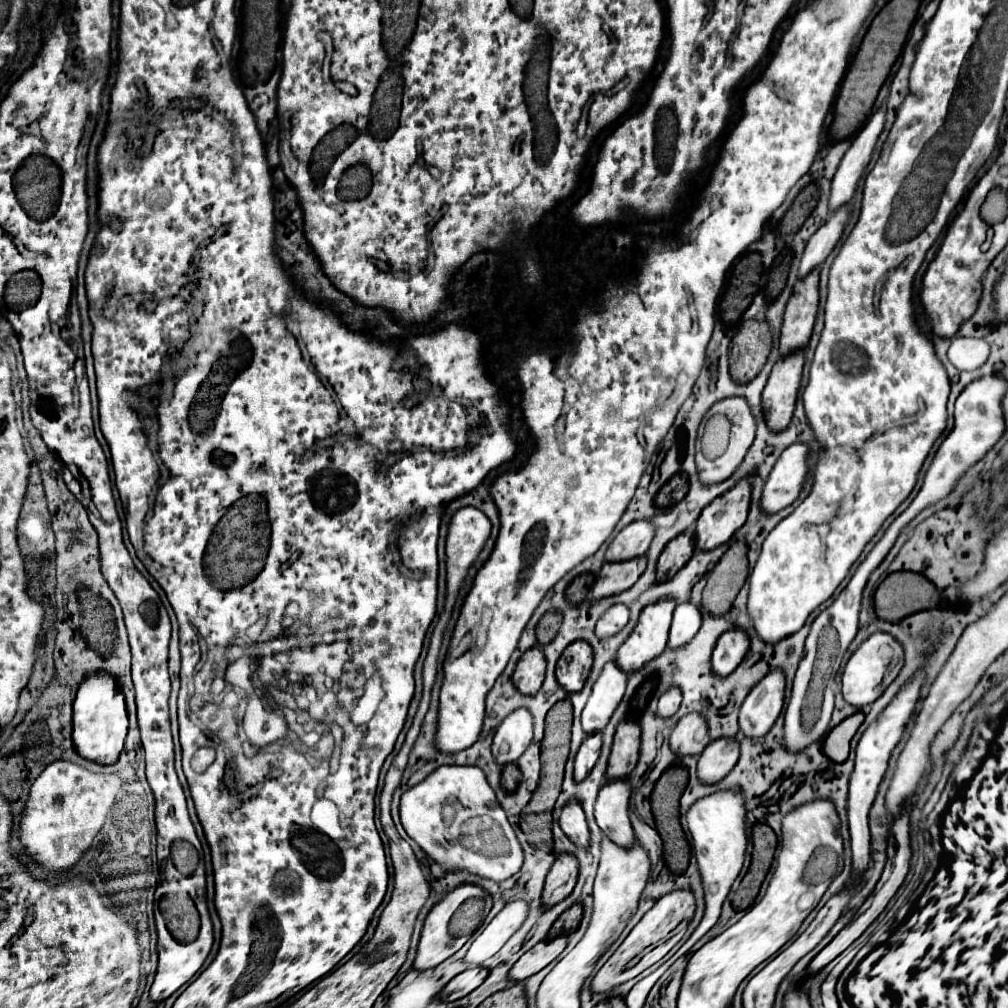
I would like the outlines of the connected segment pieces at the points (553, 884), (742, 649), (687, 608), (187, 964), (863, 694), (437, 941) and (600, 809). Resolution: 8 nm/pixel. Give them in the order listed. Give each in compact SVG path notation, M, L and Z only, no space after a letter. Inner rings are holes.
M568 853L558 855L550 873L546 875L542 891L542 907L550 909L558 901L566 899L576 885L576 877L578 877L578 861Z
M732 629L722 633L712 653L712 673L714 675L730 675L748 651L748 635L740 629Z
M680 603L674 609L672 617L672 627L668 635L668 645L670 649L680 649L680 645L690 643L690 639L698 633L702 623L702 611L696 605L690 603Z
M206 923L190 945L182 945L180 941L158 941L158 973L150 987L150 999L164 1001L190 981L204 965L212 943L212 925Z
M888 633L870 635L852 653L852 657L848 659L848 663L844 667L844 673L842 673L842 695L844 695L844 699L854 707L864 707L868 703L874 703L884 691L882 681L886 679L886 687L888 687L896 679L898 671L902 669L902 663L904 663L904 651L894 637L890 637Z
M462 885L450 891L440 903L434 905L434 909L428 913L424 921L424 929L412 969L416 971L432 969L442 961L446 961L450 955L454 955L468 941L468 937L452 937L448 933L448 921L466 899L472 897L484 899L484 895L486 893L476 885Z
M608 781L596 799L594 817L604 835L610 837L616 845L628 849L636 843L630 819L628 819L628 799L630 783L628 781Z

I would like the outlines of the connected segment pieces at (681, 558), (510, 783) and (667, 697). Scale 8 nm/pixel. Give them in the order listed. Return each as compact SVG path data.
M684 533L684 535L676 537L674 541L670 541L658 559L656 583L668 581L668 577L678 573L678 569L682 569L686 565L686 561L692 557L692 553L694 553L692 533Z
M506 765L502 771L502 789L508 793L514 793L520 783L520 771L516 765Z
M676 687L668 689L668 691L660 697L660 701L658 701L658 717L668 717L668 715L672 717L672 715L678 711L680 701L682 701L680 691L678 691Z

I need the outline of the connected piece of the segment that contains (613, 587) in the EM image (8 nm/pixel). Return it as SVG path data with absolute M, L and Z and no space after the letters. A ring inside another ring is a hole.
M646 557L620 561L620 563L604 563L594 587L592 587L592 599L600 601L604 597L618 595L626 589L630 589L642 571L646 569Z

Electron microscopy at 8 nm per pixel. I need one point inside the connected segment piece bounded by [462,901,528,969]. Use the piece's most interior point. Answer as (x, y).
(500, 929)

